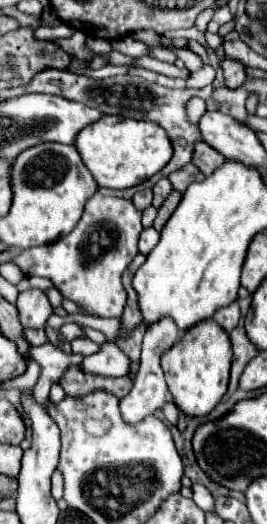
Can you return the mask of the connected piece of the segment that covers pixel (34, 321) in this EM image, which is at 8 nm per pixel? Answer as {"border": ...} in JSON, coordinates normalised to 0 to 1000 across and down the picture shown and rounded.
{"border":[[[165,553],[75,557],[60,588],[90,626],[165,626],[172,611],[195,599],[195,584]]]}

